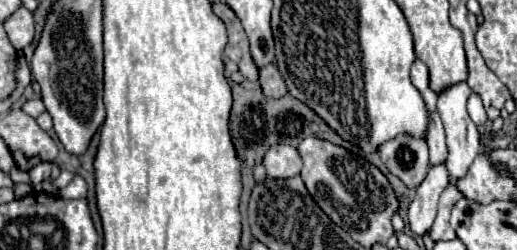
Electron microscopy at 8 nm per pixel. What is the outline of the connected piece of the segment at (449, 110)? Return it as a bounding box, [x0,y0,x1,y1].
[438,83,480,181]

